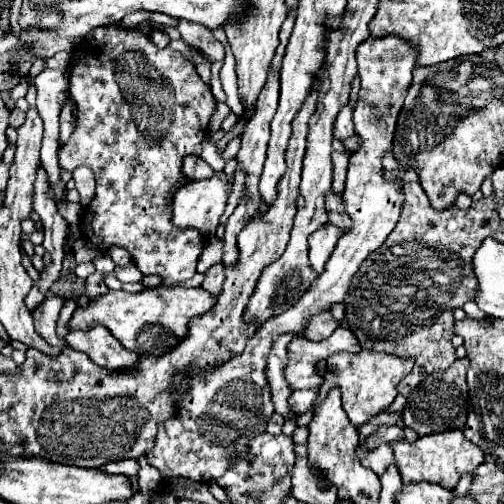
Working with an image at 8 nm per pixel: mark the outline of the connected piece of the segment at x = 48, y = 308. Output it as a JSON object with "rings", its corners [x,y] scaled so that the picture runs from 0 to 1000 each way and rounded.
{"rings":[[[91,589],[67,617],[67,649],[79,661],[79,669],[107,685],[107,688],[135,688],[127,673],[111,665],[111,647],[117,621],[123,613],[123,589]]]}

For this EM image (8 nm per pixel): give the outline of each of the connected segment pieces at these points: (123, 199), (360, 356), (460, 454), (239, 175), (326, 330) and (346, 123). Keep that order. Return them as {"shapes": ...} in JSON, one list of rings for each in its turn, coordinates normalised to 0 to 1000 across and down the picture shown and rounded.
{"shapes":[[[[214,50],[187,58],[183,69],[183,93],[159,97],[163,105],[151,101],[139,113],[139,196],[151,208],[151,252],[135,284],[115,296],[115,319],[131,339],[171,327],[190,347],[190,391],[167,415],[159,438],[167,466],[202,494],[214,494],[218,486],[246,490],[286,546],[317,546],[321,562],[341,569],[385,550],[409,474],[397,466],[397,458],[357,458],[357,450],[341,450],[337,383],[369,363],[369,347],[361,343],[361,312],[399,308],[399,284],[429,216],[429,196],[417,169],[409,169],[389,145],[381,121],[365,117],[337,93],[313,97],[306,85],[294,85],[286,65]]],[[[714,696],[714,700],[671,700],[649,712],[647,740],[643,740],[643,760],[635,764],[631,776],[631,792],[623,800],[623,808],[631,808],[631,800],[639,800],[651,784],[651,776],[659,768],[671,768],[679,776],[679,808],[694,831],[694,839],[702,847],[722,843],[734,827],[742,827],[746,819],[758,819],[790,784],[790,760],[817,736],[821,716],[817,712],[802,712],[802,708],[786,708],[786,704],[770,704],[770,700],[746,700],[746,696]]],[[[885,855],[885,859],[857,859],[845,867],[833,867],[821,879],[810,875],[782,875],[782,915],[798,938],[798,954],[810,958],[829,958],[829,954],[849,954],[849,958],[869,958],[877,966],[905,966],[913,946],[921,938],[940,935],[956,915],[960,899],[952,887],[944,887],[937,875],[921,867],[917,855]]],[[[472,323],[468,339],[464,343],[464,363],[460,367],[460,381],[452,391],[448,411],[435,444],[448,444],[452,433],[462,423],[464,415],[472,407],[478,391],[482,389],[482,359],[484,343],[478,335],[478,327]]],[[[643,617],[639,625],[623,625],[611,641],[611,653],[599,661],[607,673],[647,673],[651,665],[659,665],[659,657],[667,657],[667,649],[675,649],[679,637],[667,637],[659,629],[655,617]]],[[[683,208],[683,220],[671,224],[671,236],[663,240],[663,272],[683,280],[690,272],[702,272],[706,260],[698,252],[698,216],[690,208]]]]}

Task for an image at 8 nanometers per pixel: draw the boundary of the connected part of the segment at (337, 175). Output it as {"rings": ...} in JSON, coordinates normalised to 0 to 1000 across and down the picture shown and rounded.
{"rings":[[[659,304],[659,323],[663,323],[663,367],[659,379],[679,383],[683,375],[683,355],[687,355],[687,335],[690,335],[690,308],[679,304]]]}

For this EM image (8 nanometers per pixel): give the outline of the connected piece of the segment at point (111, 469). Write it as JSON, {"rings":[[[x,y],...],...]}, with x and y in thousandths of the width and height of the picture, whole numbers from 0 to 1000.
{"rings":[[[246,911],[246,915],[226,915],[218,923],[202,927],[210,938],[242,938],[254,946],[270,946],[270,938],[278,935],[278,923],[270,911]]]}

